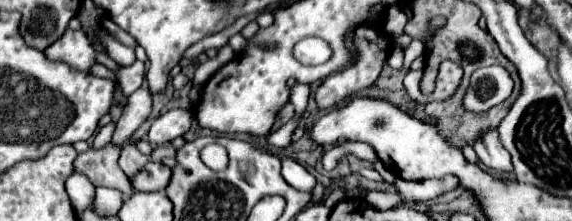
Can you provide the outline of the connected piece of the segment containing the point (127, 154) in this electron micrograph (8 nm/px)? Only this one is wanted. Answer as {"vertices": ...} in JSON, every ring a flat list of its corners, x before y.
{"vertices":[[130,142,128,146,124,146,122,152,120,152,120,168,124,170,124,174,126,174,128,178,132,178,132,176,136,176,140,170,144,170,144,166,146,166,148,162,150,162,150,156,140,154,140,152,134,148,132,142]]}

